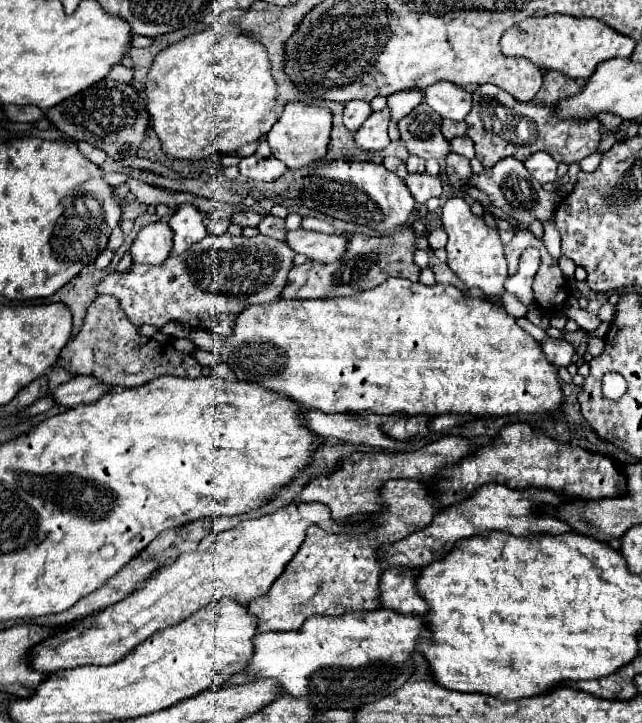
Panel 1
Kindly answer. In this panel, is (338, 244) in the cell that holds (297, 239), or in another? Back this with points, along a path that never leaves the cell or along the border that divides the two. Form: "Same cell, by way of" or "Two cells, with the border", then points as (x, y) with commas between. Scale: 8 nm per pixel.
Same cell, by way of (318, 239)

